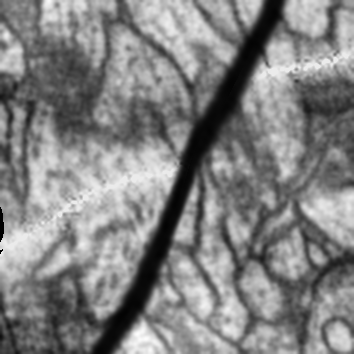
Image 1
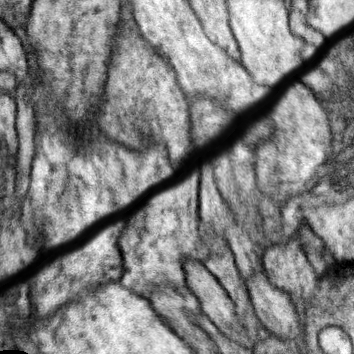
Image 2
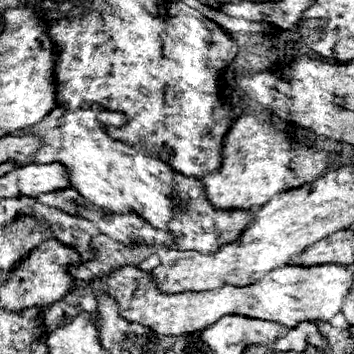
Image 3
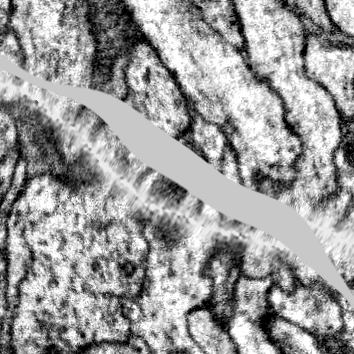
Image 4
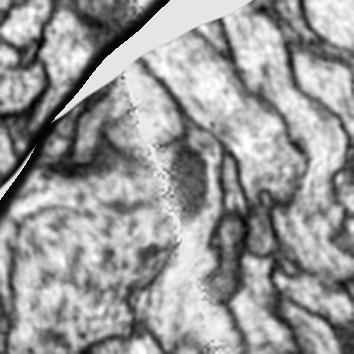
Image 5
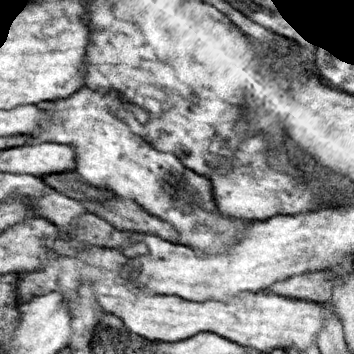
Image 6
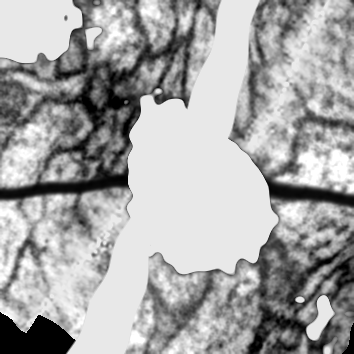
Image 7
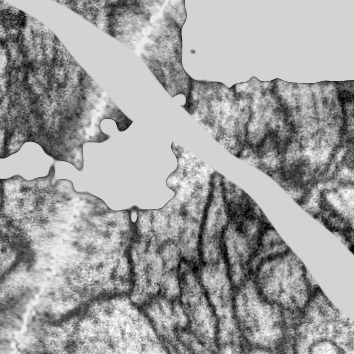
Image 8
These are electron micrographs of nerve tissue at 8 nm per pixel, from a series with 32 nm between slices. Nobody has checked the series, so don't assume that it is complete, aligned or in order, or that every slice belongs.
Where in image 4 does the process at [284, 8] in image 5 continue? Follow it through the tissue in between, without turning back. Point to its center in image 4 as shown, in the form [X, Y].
[309, 2]

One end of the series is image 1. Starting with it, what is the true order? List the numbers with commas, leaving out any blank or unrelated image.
1, 8, 2, 7, 3, 6, 4, 5

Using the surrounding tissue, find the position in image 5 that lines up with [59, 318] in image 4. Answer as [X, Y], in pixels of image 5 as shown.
[58, 322]

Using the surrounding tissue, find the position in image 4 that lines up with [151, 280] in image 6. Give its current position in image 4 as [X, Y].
[282, 147]

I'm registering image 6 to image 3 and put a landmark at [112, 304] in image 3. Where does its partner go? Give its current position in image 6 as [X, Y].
[91, 286]

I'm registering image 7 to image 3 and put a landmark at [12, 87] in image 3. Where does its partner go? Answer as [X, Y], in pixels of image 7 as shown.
[339, 73]

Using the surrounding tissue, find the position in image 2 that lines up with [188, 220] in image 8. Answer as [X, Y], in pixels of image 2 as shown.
[182, 215]

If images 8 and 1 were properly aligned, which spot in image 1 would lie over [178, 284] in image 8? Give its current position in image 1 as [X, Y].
[168, 268]

